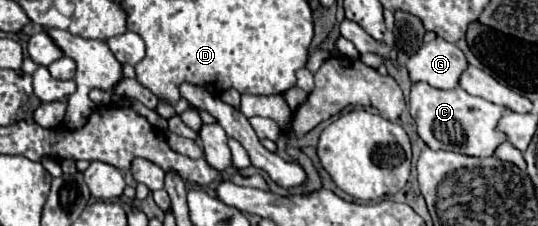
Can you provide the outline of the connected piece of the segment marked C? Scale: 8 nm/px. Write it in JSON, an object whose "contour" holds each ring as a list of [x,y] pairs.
{"contour":[[[414,83],[410,91],[410,115],[418,125],[418,135],[430,149],[444,149],[470,157],[490,157],[496,147],[506,141],[506,135],[498,131],[498,121],[506,107],[474,97],[462,87],[448,91],[434,89],[428,83]]]}

